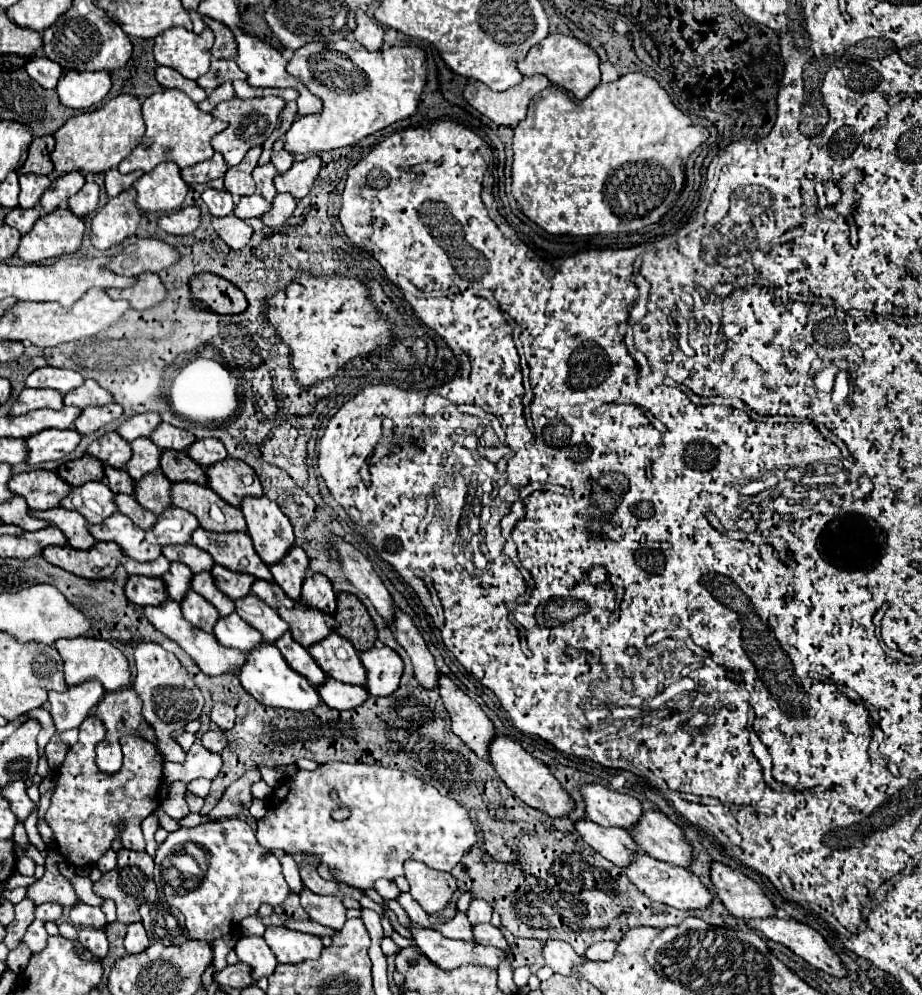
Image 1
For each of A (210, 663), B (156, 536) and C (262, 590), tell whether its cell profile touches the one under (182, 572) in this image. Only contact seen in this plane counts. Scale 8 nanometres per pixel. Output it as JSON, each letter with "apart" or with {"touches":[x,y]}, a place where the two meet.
{"A":{"touches":[175,600]},"B":"apart","C":"apart"}

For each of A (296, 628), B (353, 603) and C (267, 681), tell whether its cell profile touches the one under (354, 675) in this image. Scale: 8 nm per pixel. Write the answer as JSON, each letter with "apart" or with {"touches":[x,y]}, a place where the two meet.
{"A":{"touches":[320,641]},"B":{"touches":[347,639]},"C":"apart"}

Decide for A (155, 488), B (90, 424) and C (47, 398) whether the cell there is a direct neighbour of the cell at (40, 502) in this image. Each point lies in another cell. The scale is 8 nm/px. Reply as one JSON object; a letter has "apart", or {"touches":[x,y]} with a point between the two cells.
{"A":"apart","B":"apart","C":"apart"}

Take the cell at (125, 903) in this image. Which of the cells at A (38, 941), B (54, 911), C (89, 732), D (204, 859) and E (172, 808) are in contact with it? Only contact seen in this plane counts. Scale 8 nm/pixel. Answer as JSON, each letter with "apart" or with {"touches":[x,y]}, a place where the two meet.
{"A":"apart","B":"apart","C":{"touches":[133,849]},"D":{"touches":[154,879]},"E":"apart"}

